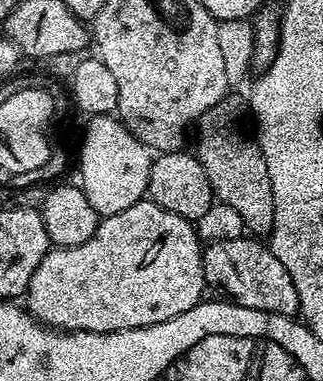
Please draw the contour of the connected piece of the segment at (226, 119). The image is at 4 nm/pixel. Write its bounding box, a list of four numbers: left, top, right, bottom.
[197,94,273,237]

